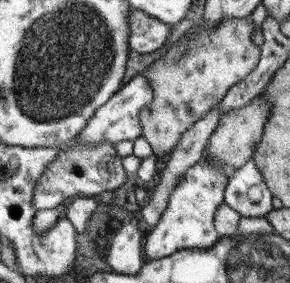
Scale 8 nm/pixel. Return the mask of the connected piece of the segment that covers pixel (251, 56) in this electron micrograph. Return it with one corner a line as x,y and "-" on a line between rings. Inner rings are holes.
248,19
220,23
212,33
202,33
196,43
182,43
184,37
174,45
162,59
150,63
144,73
152,83
154,99
140,113
142,137
150,143
154,155
172,151
186,129
204,117
214,105
218,105
226,93
244,81
256,67
262,55
260,47
254,47
250,33
254,27
-
182,43
182,45
180,45
-
184,51
184,53
182,53

